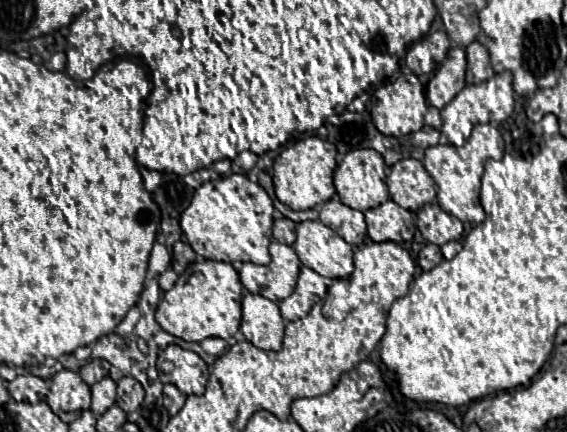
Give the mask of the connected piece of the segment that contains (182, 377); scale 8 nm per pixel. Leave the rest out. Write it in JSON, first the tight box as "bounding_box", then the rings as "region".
{"bounding_box":[160,345,208,395],"region":[[[168,345],[164,349],[164,359],[174,365],[170,373],[160,373],[162,383],[176,385],[184,395],[202,395],[208,383],[208,365],[194,351],[182,349],[178,345]]]}

